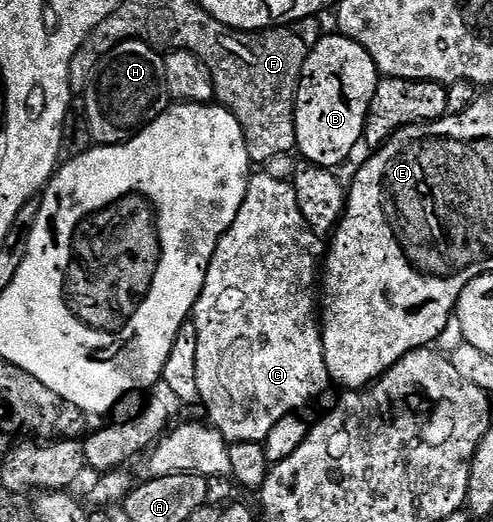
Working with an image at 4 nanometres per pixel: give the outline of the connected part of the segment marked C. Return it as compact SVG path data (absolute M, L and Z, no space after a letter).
M252 174L247 181L245 201L241 201L241 209L229 225L227 232L219 239L217 249L207 266L205 285L201 289L199 299L195 303L193 322L197 333L196 377L199 390L198 402L207 410L206 418L210 426L216 427L222 433L228 444L232 443L263 443L269 437L273 425L281 421L286 415L303 413L314 399L319 399L330 387L333 380L329 369L325 365L323 352L323 332L320 320L317 318L317 280L321 275L321 247L320 236L316 235L305 221L301 209L297 205L297 193L290 182L278 179L275 175Z

